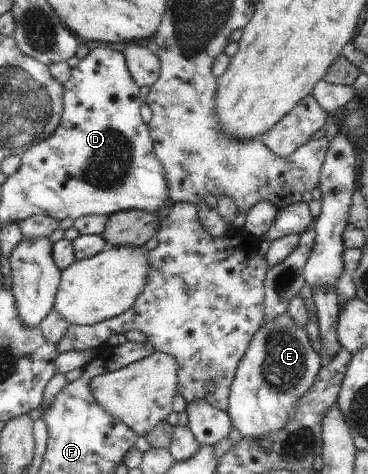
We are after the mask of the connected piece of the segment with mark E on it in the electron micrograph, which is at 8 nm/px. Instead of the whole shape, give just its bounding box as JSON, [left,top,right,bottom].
[228,312,323,438]

